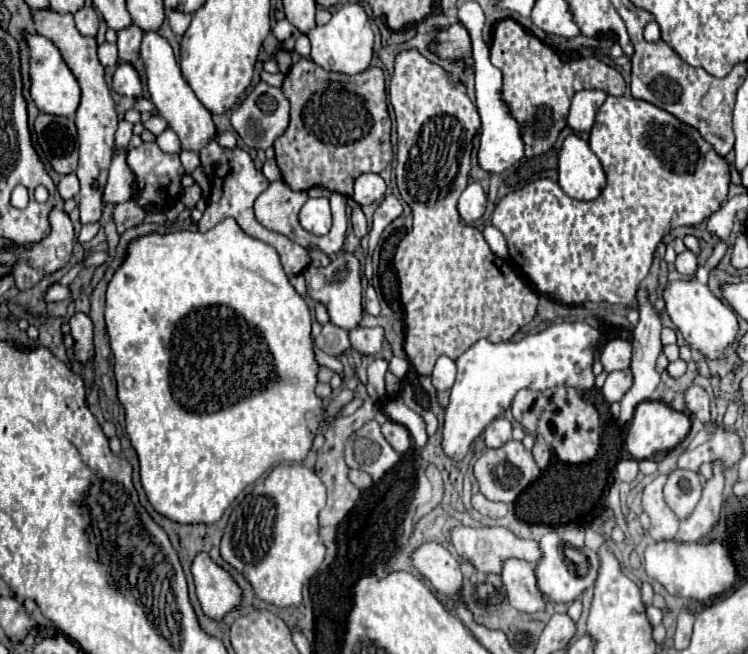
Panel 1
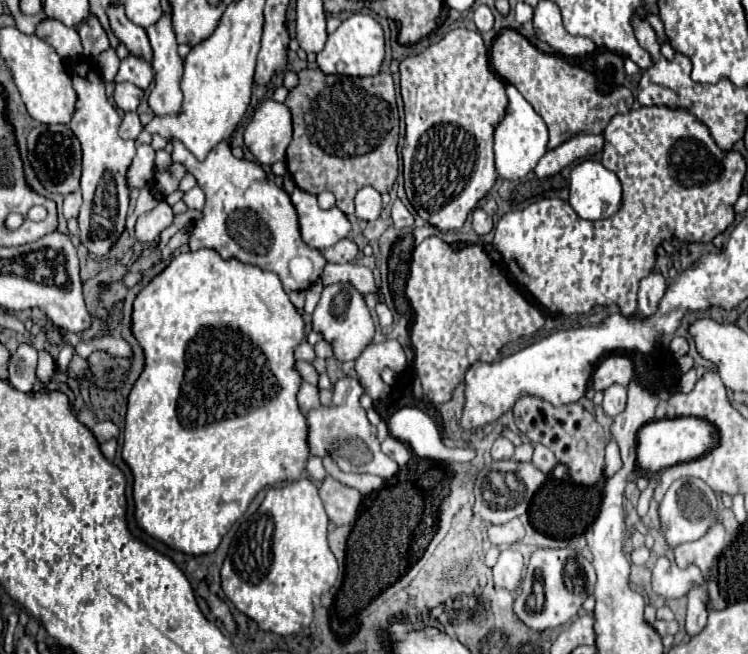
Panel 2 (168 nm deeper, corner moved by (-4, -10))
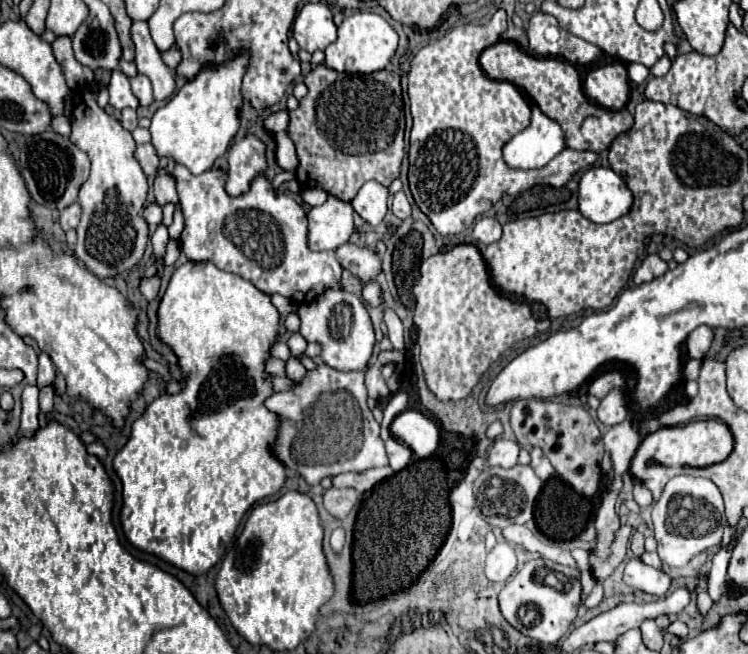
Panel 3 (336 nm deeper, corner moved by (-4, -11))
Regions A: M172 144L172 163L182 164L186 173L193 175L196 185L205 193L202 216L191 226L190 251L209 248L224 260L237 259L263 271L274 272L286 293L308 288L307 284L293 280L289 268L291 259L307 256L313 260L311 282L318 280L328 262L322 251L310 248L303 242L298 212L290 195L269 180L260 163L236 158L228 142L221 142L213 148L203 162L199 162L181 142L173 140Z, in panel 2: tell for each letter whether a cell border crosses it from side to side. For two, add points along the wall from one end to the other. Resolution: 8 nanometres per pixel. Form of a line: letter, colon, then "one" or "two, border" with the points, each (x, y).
A: one

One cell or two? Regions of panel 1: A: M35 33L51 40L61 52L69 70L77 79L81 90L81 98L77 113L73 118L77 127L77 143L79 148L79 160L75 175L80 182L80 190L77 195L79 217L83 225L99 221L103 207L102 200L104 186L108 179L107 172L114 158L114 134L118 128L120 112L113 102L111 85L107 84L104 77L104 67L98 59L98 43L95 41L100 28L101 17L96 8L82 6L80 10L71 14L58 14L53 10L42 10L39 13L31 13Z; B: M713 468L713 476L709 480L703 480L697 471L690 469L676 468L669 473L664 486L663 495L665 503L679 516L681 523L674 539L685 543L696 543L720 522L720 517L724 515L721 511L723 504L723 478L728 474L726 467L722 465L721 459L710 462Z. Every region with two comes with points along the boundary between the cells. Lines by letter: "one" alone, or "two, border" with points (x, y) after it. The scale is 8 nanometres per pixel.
A: two, border (74, 15), (73, 20), (76, 29), (82, 34), (94, 37)
B: two, border (703, 480), (698, 501), (692, 511), (681, 519)

